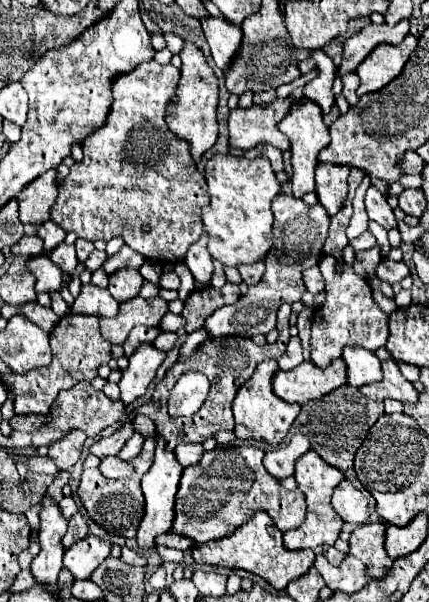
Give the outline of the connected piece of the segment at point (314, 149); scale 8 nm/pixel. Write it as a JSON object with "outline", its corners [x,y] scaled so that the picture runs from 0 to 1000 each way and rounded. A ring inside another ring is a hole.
{"outline":[[[704,161],[681,174],[681,181],[671,181],[667,194],[648,204],[648,214],[676,231],[676,254],[681,254],[681,277],[685,277],[681,317],[685,327],[704,327],[718,317],[732,317],[732,277],[741,271],[741,254],[769,238],[765,211],[751,201],[751,181],[741,181],[741,174],[718,161]]]}

